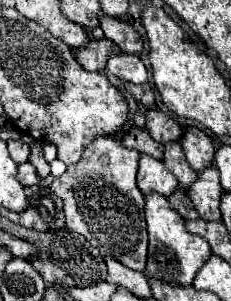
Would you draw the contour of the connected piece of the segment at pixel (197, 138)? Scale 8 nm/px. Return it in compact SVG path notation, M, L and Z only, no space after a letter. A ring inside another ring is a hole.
M189 128L183 134L181 146L183 146L183 152L187 156L187 162L191 164L191 168L195 172L203 172L207 166L213 164L215 144L213 144L213 140L203 130Z

